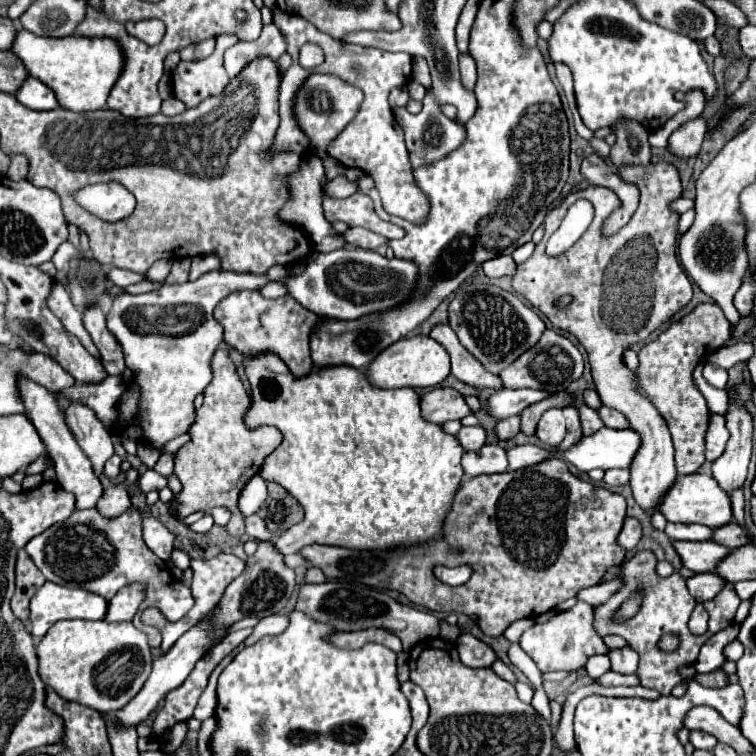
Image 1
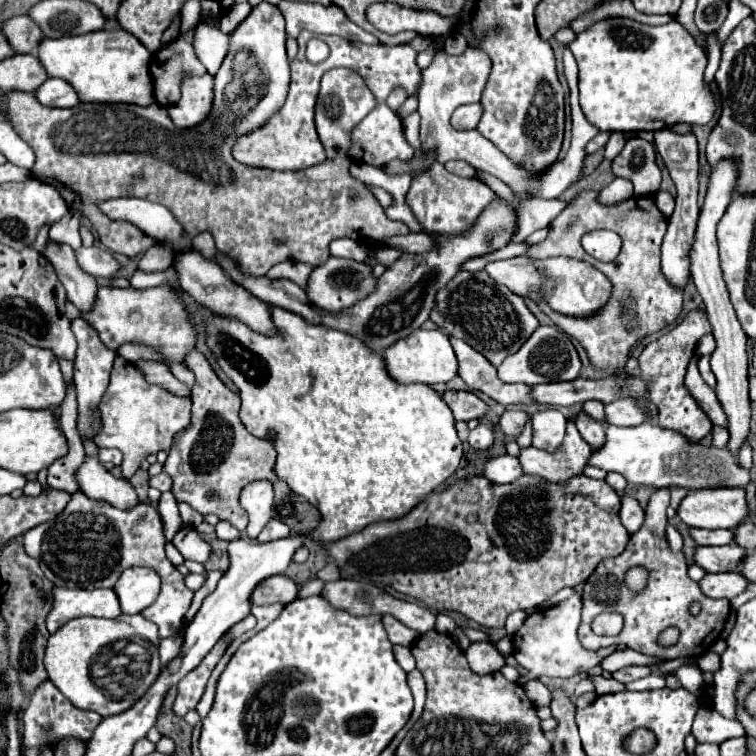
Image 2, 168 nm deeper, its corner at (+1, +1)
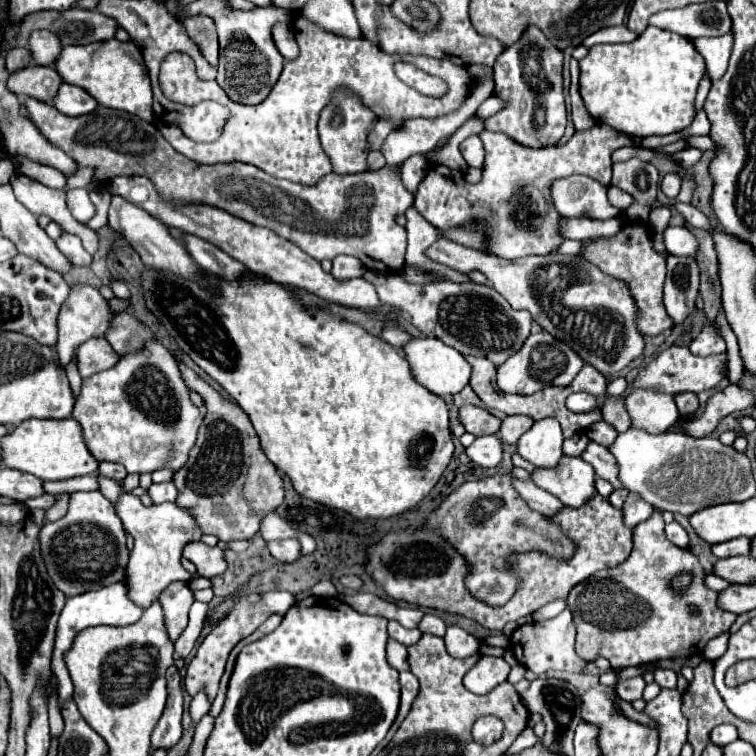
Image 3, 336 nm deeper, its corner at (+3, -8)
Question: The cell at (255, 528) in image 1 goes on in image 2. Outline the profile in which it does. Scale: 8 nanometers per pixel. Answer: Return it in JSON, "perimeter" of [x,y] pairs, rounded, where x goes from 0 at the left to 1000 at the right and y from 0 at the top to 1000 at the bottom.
{"perimeter":[[[356,689],[356,694],[351,694],[351,700],[343,705],[340,716],[343,718],[353,718],[353,716],[364,716],[364,713],[374,713],[382,710],[382,697],[372,689]]]}

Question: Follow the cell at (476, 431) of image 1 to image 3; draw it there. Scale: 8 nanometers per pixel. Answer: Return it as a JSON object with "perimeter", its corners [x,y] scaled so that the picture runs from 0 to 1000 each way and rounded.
{"perimeter":[[[634,577],[618,593],[618,603],[636,619],[655,619],[665,608],[665,590],[657,577]]]}

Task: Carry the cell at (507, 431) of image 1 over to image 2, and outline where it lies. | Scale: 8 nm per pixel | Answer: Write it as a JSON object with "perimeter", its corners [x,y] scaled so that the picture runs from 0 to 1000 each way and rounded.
{"perimeter":[[[668,544],[660,554],[660,565],[671,578],[684,578],[692,570],[694,557],[697,557],[697,546],[692,546],[692,544]]]}

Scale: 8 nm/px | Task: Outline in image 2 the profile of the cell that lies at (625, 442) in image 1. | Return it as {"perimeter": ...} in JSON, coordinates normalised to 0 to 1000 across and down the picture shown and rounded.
{"perimeter":[[[848,560],[843,565],[811,565],[800,570],[800,589],[782,599],[779,615],[798,623],[816,623],[832,639],[845,639],[856,644],[985,644],[991,639],[991,623],[975,615],[962,594],[943,594],[933,589],[914,589],[906,578],[893,570],[874,567],[872,562]]]}

